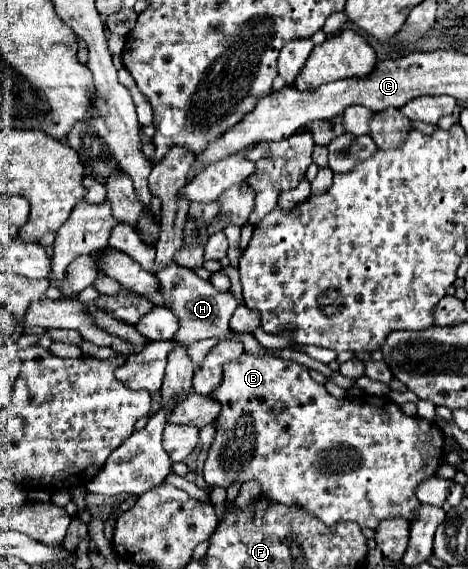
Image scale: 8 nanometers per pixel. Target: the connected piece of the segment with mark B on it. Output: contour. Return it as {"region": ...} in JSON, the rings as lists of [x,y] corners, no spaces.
{"region":[[[241,354],[237,360],[225,362],[223,364],[223,382],[221,386],[217,386],[211,394],[213,400],[217,400],[221,404],[221,412],[215,428],[215,438],[211,442],[211,448],[207,452],[207,460],[205,460],[205,468],[203,468],[203,478],[211,488],[229,488],[231,484],[239,482],[249,482],[249,480],[259,480],[261,482],[261,494],[269,500],[269,502],[281,502],[287,506],[303,506],[309,514],[317,516],[319,520],[323,520],[327,526],[339,522],[339,520],[351,520],[357,522],[361,528],[377,528],[377,524],[383,518],[395,518],[401,516],[405,520],[413,518],[413,510],[419,506],[419,500],[415,498],[415,488],[419,482],[423,482],[425,478],[431,478],[437,474],[437,468],[443,460],[443,432],[439,430],[437,424],[427,422],[423,418],[417,416],[405,416],[401,412],[401,408],[389,400],[387,396],[369,396],[369,394],[361,394],[361,396],[345,396],[345,398],[333,398],[323,384],[317,384],[311,376],[309,370],[303,368],[297,362],[291,360],[283,360],[277,358],[273,354],[261,354],[251,358],[251,354]]]}

